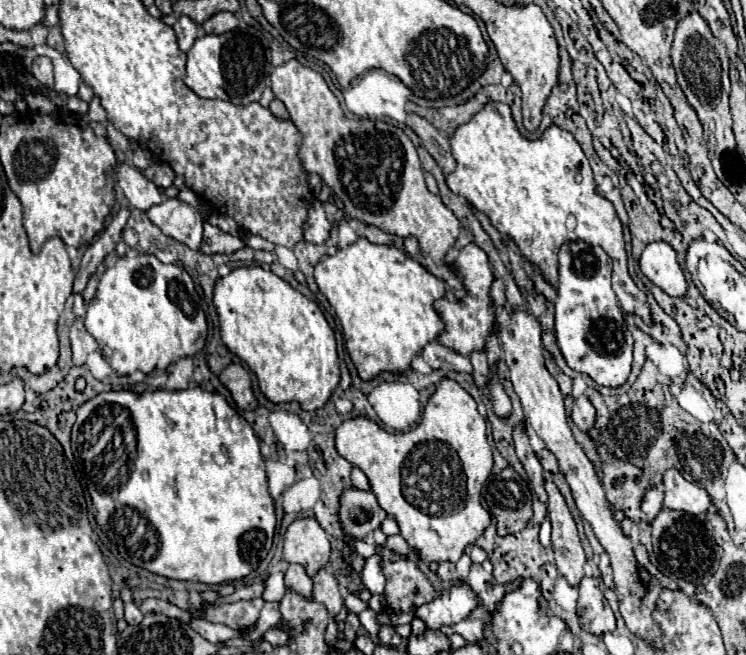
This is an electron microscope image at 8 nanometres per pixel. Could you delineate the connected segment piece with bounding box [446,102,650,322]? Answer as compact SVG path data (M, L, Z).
M488 102L448 140L456 160L456 170L446 176L448 188L484 212L494 228L506 232L552 286L558 280L558 250L566 240L600 244L612 258L612 288L622 310L650 322L646 294L628 274L622 224L614 206L594 190L590 164L570 132L548 126L538 140L528 140L518 132L508 104Z

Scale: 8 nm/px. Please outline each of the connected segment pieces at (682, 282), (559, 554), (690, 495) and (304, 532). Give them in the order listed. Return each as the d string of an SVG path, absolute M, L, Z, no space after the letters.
M650 242L640 256L640 270L668 296L680 298L686 294L686 278L678 266L676 252L670 244Z
M546 482L548 492L548 518L552 522L554 560L558 572L568 580L570 586L578 586L584 578L586 556L578 538L576 522L554 482Z
M674 468L664 472L664 506L672 510L682 510L692 516L704 514L710 508L710 496L704 488L682 478Z
M314 518L294 520L284 534L284 560L304 566L310 578L328 562L330 540Z

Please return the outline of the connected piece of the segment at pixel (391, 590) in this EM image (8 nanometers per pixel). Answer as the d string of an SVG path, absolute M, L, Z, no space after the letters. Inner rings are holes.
M384 560L384 576L388 580L384 600L392 610L408 612L412 604L422 606L440 594L410 560Z

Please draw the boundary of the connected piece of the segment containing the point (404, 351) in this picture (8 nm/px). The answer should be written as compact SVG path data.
M358 238L354 244L338 248L334 256L322 258L314 266L314 280L342 322L348 354L354 366L358 368L362 380L370 380L386 370L388 372L408 370L410 360L416 354L420 354L420 350L430 340L436 340L444 330L444 324L436 314L432 302L446 294L446 284L434 274L430 274L418 260L406 256L396 246L372 244L370 240Z

